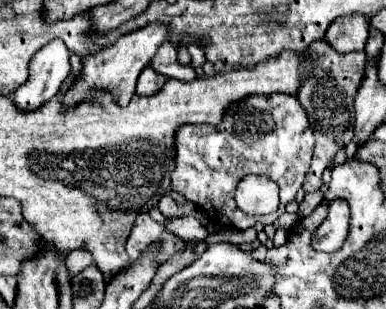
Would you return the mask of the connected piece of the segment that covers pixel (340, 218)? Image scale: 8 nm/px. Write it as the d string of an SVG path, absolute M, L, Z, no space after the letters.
M346 200L330 202L328 218L324 220L324 224L318 226L318 230L312 236L314 250L336 252L348 236L348 220L350 220L348 202Z

